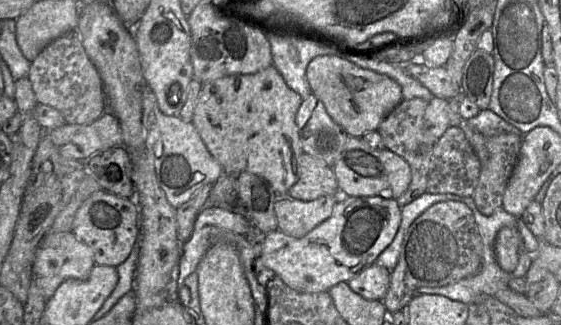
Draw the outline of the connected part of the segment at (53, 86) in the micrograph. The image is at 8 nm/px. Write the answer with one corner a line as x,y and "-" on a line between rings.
76,29
49,43
30,63
27,77
37,104
57,109
66,124
90,124
106,111
101,78
88,58

